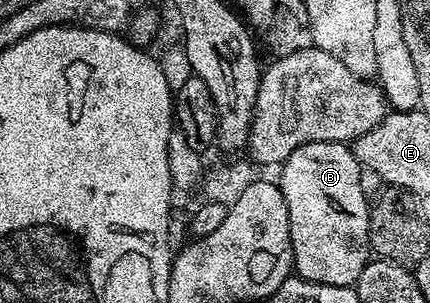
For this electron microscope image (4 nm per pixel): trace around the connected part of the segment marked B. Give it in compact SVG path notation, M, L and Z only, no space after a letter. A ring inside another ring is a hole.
M341 141L332 143L304 143L280 166L280 188L284 203L288 203L288 223L294 252L293 272L305 281L344 287L353 286L371 260L369 219L371 202L366 202L366 189L362 186L364 169L354 157L353 148Z

